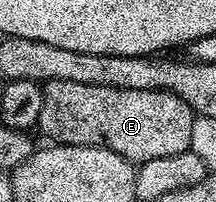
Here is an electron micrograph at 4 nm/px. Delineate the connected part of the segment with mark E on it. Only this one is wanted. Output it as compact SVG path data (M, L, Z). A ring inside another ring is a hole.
M54 80L44 81L43 84L43 110L39 110L39 122L37 128L46 136L46 141L53 144L70 144L71 146L95 146L96 148L106 148L115 154L119 154L124 160L133 161L134 165L147 162L151 158L167 158L167 154L179 154L190 151L191 126L195 119L193 109L183 102L181 96L176 96L170 92L156 92L155 90L119 90L115 86L87 86L87 82L55 82Z

